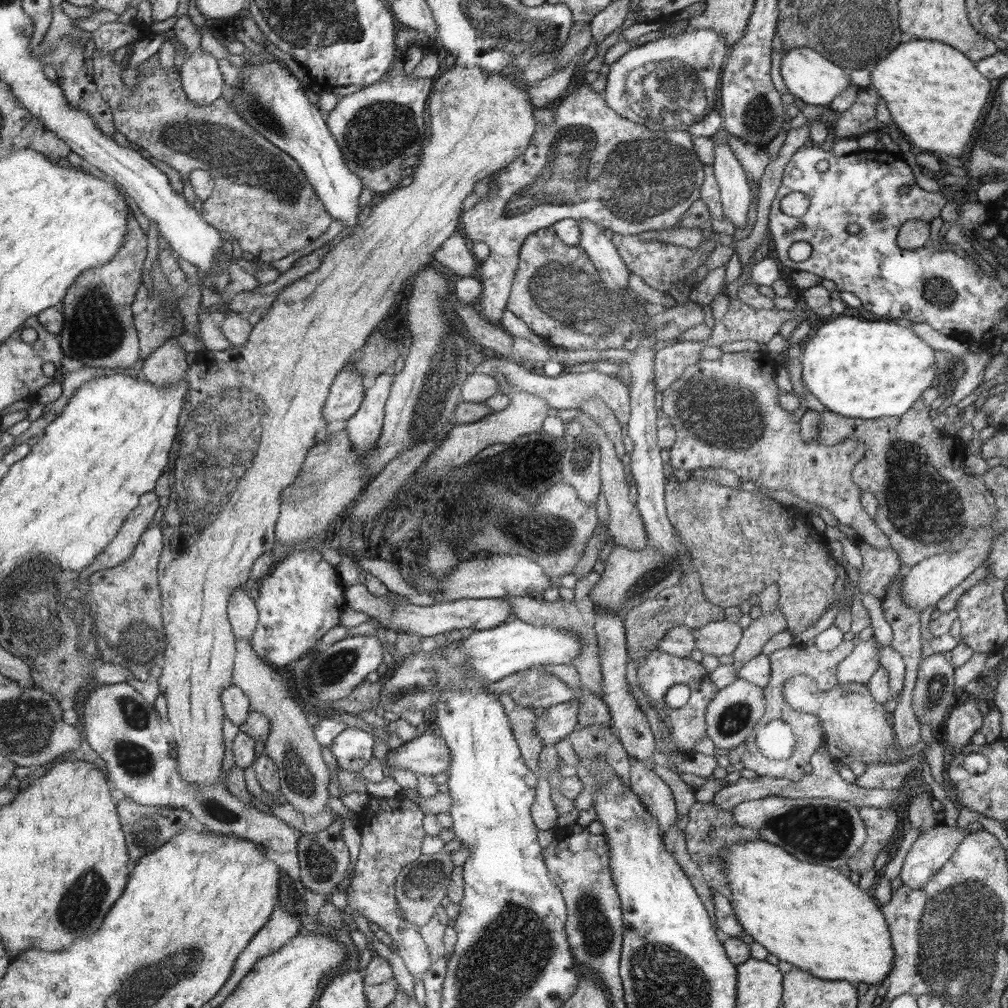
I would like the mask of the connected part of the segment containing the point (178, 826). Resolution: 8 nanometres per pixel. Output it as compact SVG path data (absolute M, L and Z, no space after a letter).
M124 799L118 807L124 835L127 838L127 850L130 852L132 864L139 858L148 856L156 851L156 848L167 845L169 841L185 828L191 814L185 809L174 809L168 806L144 806L134 800Z

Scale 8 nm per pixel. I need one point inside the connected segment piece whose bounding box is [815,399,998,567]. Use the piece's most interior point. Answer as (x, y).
(927, 505)

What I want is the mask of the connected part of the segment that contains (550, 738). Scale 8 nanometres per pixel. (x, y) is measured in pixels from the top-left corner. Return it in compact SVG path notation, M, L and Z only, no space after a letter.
M568 701L553 707L548 707L544 719L535 717L535 731L545 744L555 745L558 741L566 739L576 728L578 722L579 706L576 702Z

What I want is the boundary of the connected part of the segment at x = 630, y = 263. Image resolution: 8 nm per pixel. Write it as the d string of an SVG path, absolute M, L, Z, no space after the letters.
M700 198L682 216L682 228L699 228L702 234L701 243L695 248L677 246L670 242L657 240L644 240L640 234L623 235L614 233L611 241L616 245L622 260L631 273L637 274L654 290L664 293L675 293L681 297L692 287L687 287L685 282L688 276L708 260L708 256L717 246L718 234L712 229L710 223L711 211L707 203Z

